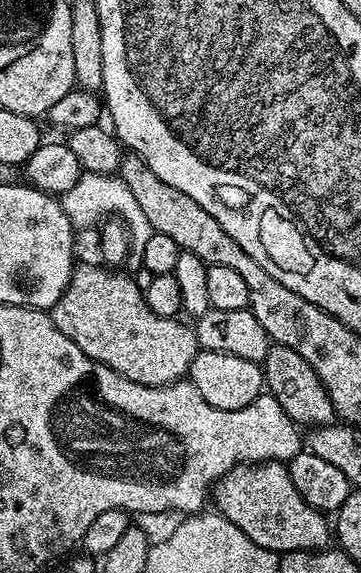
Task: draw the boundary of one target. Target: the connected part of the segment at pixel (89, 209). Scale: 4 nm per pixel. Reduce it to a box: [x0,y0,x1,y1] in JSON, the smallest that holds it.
[59,173,154,272]

